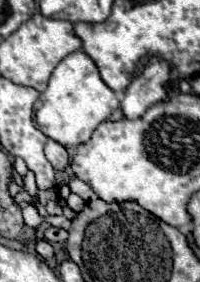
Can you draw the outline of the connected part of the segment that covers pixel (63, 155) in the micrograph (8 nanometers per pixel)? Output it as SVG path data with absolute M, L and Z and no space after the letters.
M47 140L47 144L45 144L45 156L53 164L55 170L63 170L67 166L67 162L69 162L69 154L67 154L65 146L59 144L59 142L55 142L55 140Z

